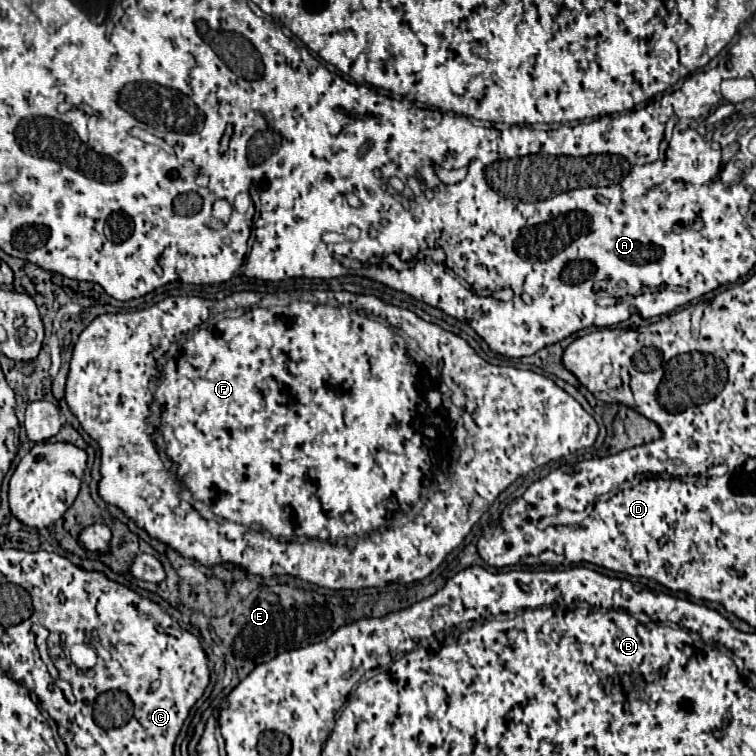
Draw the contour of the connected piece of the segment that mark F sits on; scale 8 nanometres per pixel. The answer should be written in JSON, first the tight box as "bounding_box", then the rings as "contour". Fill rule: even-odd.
{"bounding_box":[64,290,598,590],"contour":[[[316,290],[316,291],[314,291],[314,292],[313,292],[313,293],[314,293],[314,296],[315,296],[315,297],[316,297],[316,299],[317,299],[317,301],[318,301],[318,302],[319,302],[319,303],[321,303],[321,304],[318,304],[318,302],[302,302],[302,300],[300,300],[300,302],[292,302],[292,304],[288,304],[288,306],[276,306],[276,308],[258,308],[258,306],[257,306],[257,302],[260,302],[260,301],[261,301],[261,300],[262,300],[262,298],[263,298],[263,296],[264,296],[264,294],[262,294],[262,293],[260,293],[260,296],[257,296],[257,292],[253,292],[253,291],[242,291],[242,292],[233,292],[233,293],[232,293],[232,294],[230,294],[230,295],[229,295],[229,296],[227,296],[227,297],[225,297],[225,298],[224,298],[224,299],[223,299],[223,300],[220,300],[220,301],[217,301],[217,300],[208,300],[208,299],[204,299],[204,298],[201,298],[201,297],[196,297],[196,296],[168,296],[168,297],[166,297],[166,298],[164,298],[164,300],[162,300],[162,302],[158,302],[158,304],[154,304],[154,306],[150,306],[150,307],[148,307],[148,308],[144,308],[144,309],[141,309],[141,310],[132,310],[132,311],[120,311],[120,312],[118,312],[118,313],[115,313],[115,314],[112,314],[112,313],[106,313],[106,314],[100,314],[100,316],[96,316],[96,318],[94,318],[94,320],[92,320],[92,322],[90,322],[90,324],[88,324],[88,326],[86,326],[86,328],[84,328],[84,330],[82,330],[82,334],[80,334],[80,336],[78,336],[78,342],[76,342],[76,344],[74,344],[74,350],[72,350],[72,360],[70,360],[70,372],[68,372],[68,380],[66,380],[66,396],[64,396],[64,400],[66,400],[66,404],[68,404],[68,408],[70,408],[70,410],[72,410],[72,414],[74,414],[74,416],[76,416],[76,418],[78,418],[78,422],[80,422],[80,426],[82,426],[82,430],[84,430],[84,432],[86,432],[86,434],[88,434],[88,436],[90,436],[90,438],[92,438],[92,440],[96,440],[96,442],[98,442],[98,446],[100,446],[100,452],[102,452],[102,454],[100,454],[100,476],[102,476],[102,478],[100,478],[100,482],[98,482],[98,494],[100,494],[100,498],[102,498],[102,500],[104,500],[104,502],[108,502],[108,504],[112,504],[112,506],[118,506],[118,508],[120,508],[120,510],[122,510],[122,512],[124,512],[124,514],[126,514],[126,516],[128,516],[128,518],[130,518],[130,520],[134,520],[134,522],[136,522],[136,526],[138,526],[138,528],[142,528],[142,530],[146,530],[146,532],[148,532],[148,534],[150,534],[150,536],[152,536],[152,538],[156,538],[156,540],[160,540],[160,542],[164,542],[164,544],[168,544],[168,546],[170,546],[170,548],[172,548],[172,550],[176,550],[176,552],[178,552],[178,554],[180,554],[180,556],[184,556],[184,558],[190,558],[190,560],[196,560],[196,562],[200,562],[200,564],[202,564],[202,566],[220,566],[220,564],[234,564],[234,566],[238,566],[238,568],[242,568],[242,570],[246,570],[246,572],[248,572],[248,574],[256,574],[256,576],[262,576],[262,578],[272,578],[272,576],[284,576],[284,574],[288,574],[288,576],[294,576],[294,578],[300,578],[300,580],[304,580],[304,582],[310,582],[310,584],[316,584],[316,586],[322,586],[322,588],[330,588],[330,590],[360,590],[360,588],[370,588],[370,586],[386,586],[386,584],[390,584],[390,582],[398,582],[398,584],[408,584],[408,582],[416,582],[416,580],[422,580],[422,578],[426,578],[426,576],[428,576],[428,574],[430,574],[430,572],[434,572],[434,570],[436,570],[436,568],[438,568],[438,566],[440,566],[440,564],[442,564],[442,562],[444,562],[444,558],[446,558],[446,556],[448,556],[448,554],[450,554],[450,552],[452,552],[452,550],[454,550],[454,548],[456,548],[456,546],[460,546],[460,544],[462,544],[462,540],[464,540],[464,538],[466,538],[466,536],[468,536],[468,532],[470,532],[470,530],[472,530],[472,526],[474,526],[474,524],[476,524],[476,522],[478,522],[478,520],[480,520],[480,518],[482,518],[482,514],[484,514],[484,512],[486,512],[486,510],[488,510],[488,508],[490,508],[490,506],[492,506],[492,504],[494,504],[494,500],[496,500],[496,498],[498,498],[498,496],[500,496],[500,492],[504,492],[504,490],[506,490],[506,488],[508,488],[508,486],[510,486],[510,484],[512,484],[512,482],[514,482],[514,480],[516,480],[516,478],[520,478],[520,477],[522,477],[522,476],[525,476],[525,475],[527,475],[527,474],[528,474],[528,473],[529,473],[529,472],[531,472],[531,471],[532,471],[532,470],[534,470],[534,468],[538,468],[538,466],[543,466],[543,465],[545,465],[545,464],[547,464],[547,463],[548,463],[548,462],[550,462],[550,461],[552,461],[552,460],[553,460],[553,461],[556,461],[556,460],[559,460],[559,459],[560,459],[560,458],[562,458],[562,457],[564,457],[564,456],[566,456],[566,455],[568,455],[568,454],[572,454],[572,452],[576,452],[576,450],[580,450],[580,448],[588,448],[588,446],[592,446],[592,444],[594,444],[594,440],[596,440],[596,436],[598,436],[598,424],[596,424],[596,420],[594,420],[594,418],[592,418],[592,416],[590,416],[590,414],[588,414],[588,412],[586,412],[586,410],[584,410],[584,408],[582,408],[582,406],[580,406],[580,404],[578,404],[578,402],[576,402],[576,400],[574,400],[574,398],[572,398],[572,396],[570,396],[570,394],[568,394],[568,392],[564,392],[564,390],[562,390],[562,388],[560,388],[560,386],[556,386],[556,382],[554,382],[554,380],[552,380],[552,378],[548,378],[548,376],[544,376],[544,374],[536,374],[536,372],[532,372],[532,370],[526,370],[526,369],[520,369],[520,368],[517,368],[517,367],[514,367],[514,366],[501,366],[501,365],[500,365],[500,366],[494,366],[494,364],[490,364],[490,362],[486,362],[486,360],[482,360],[482,358],[480,358],[480,356],[478,356],[478,354],[476,354],[476,350],[474,350],[474,348],[472,348],[472,346],[470,346],[470,344],[468,344],[468,342],[466,342],[466,340],[464,340],[464,338],[460,338],[460,336],[456,336],[456,334],[452,334],[452,332],[446,332],[446,330],[443,330],[443,329],[442,329],[442,328],[440,328],[440,326],[438,326],[438,325],[436,325],[436,324],[434,324],[434,323],[430,323],[430,322],[426,322],[426,321],[425,321],[425,320],[423,320],[423,319],[421,319],[421,318],[420,318],[420,317],[418,317],[418,316],[416,316],[416,314],[414,314],[414,312],[410,312],[410,310],[404,310],[404,308],[398,308],[398,306],[390,306],[390,304],[386,304],[386,302],[384,302],[384,300],[380,300],[380,298],[376,298],[376,296],[372,296],[372,294],[354,294],[354,293],[350,293],[350,292],[347,292],[347,291],[339,291],[339,292],[333,292],[333,291],[325,291],[325,290]],[[329,299],[336,299],[336,300],[338,300],[338,302],[340,302],[340,304],[344,304],[344,306],[330,306],[330,304],[325,304],[325,303],[326,303],[326,302],[327,302],[327,301],[328,301],[328,300],[329,300]],[[239,308],[242,308],[242,309],[246,309],[246,308],[247,308],[247,309],[248,309],[248,308],[250,308],[250,310],[246,310],[246,312],[244,312],[244,314],[242,314],[242,316],[236,316],[236,318],[230,318],[230,316],[228,316],[228,318],[224,318],[224,320],[222,320],[222,316],[224,316],[224,314],[220,314],[220,312],[228,312],[228,311],[231,311],[231,310],[237,310],[237,309],[239,309]],[[394,326],[396,326],[396,328],[398,328],[398,329],[400,329],[400,330],[401,330],[401,331],[402,331],[402,332],[403,332],[403,333],[404,333],[404,334],[405,334],[405,335],[406,335],[406,336],[409,336],[409,337],[415,337],[415,339],[416,339],[416,341],[417,341],[417,343],[418,343],[418,345],[419,345],[419,346],[420,346],[420,348],[421,348],[421,349],[422,349],[422,350],[423,350],[423,351],[425,351],[425,352],[426,352],[426,354],[428,354],[428,355],[429,355],[429,356],[430,356],[430,358],[432,358],[432,362],[430,362],[430,358],[424,358],[424,352],[422,352],[422,354],[420,354],[420,350],[416,350],[416,356],[414,356],[414,348],[410,348],[410,344],[408,344],[408,342],[406,342],[406,340],[404,340],[404,336],[402,336],[402,334],[400,334],[400,332],[398,332],[398,330],[396,330],[396,328],[394,328]],[[190,330],[192,330],[192,336],[190,336],[190,338],[186,338],[186,340],[184,340],[184,342],[182,342],[182,346],[180,346],[180,352],[178,352],[178,356],[176,356],[176,358],[168,358],[168,360],[166,360],[166,362],[164,362],[164,364],[162,364],[162,368],[160,368],[160,378],[158,378],[158,386],[156,386],[156,392],[154,392],[154,400],[152,400],[152,392],[150,392],[150,390],[148,390],[148,382],[150,382],[150,380],[154,380],[154,378],[156,378],[156,376],[158,376],[158,370],[156,370],[156,360],[158,360],[158,358],[160,358],[160,356],[162,356],[162,354],[164,354],[164,352],[166,352],[166,350],[168,350],[168,348],[170,348],[170,344],[172,344],[172,342],[174,342],[174,340],[176,340],[176,338],[180,338],[180,336],[182,336],[182,334],[186,334],[186,332],[190,332]],[[442,372],[444,372],[444,375],[448,375],[448,376],[450,376],[450,377],[451,377],[451,378],[452,378],[452,380],[453,380],[453,381],[454,381],[454,382],[455,382],[455,383],[456,383],[456,384],[458,384],[458,386],[460,386],[460,388],[462,388],[462,395],[458,395],[458,394],[460,394],[460,391],[459,391],[459,390],[458,390],[458,389],[457,389],[457,390],[453,390],[453,393],[454,393],[454,395],[453,395],[453,396],[454,396],[454,402],[455,402],[455,404],[456,404],[456,405],[457,405],[457,406],[460,406],[460,407],[461,407],[461,406],[464,406],[464,404],[465,404],[465,402],[466,402],[466,398],[468,398],[468,408],[466,408],[466,410],[468,410],[468,412],[470,412],[470,414],[472,414],[472,418],[474,418],[474,422],[476,422],[476,424],[478,424],[478,432],[476,432],[476,436],[474,436],[474,438],[466,438],[466,442],[468,442],[468,444],[466,444],[466,446],[462,446],[462,448],[460,448],[460,446],[456,446],[456,422],[454,422],[454,420],[456,420],[456,412],[458,412],[458,408],[456,408],[456,406],[454,406],[454,404],[452,404],[452,396],[450,396],[450,402],[446,402],[446,400],[444,400],[444,398],[446,398],[446,396],[448,396],[448,392],[446,392],[446,384],[444,384],[444,386],[442,386],[442,380],[440,380],[440,378],[444,378],[444,376],[442,376]],[[150,402],[152,402],[152,410],[154,410],[154,414],[156,414],[156,416],[158,416],[158,418],[160,418],[160,426],[158,426],[158,430],[160,430],[160,434],[162,434],[162,438],[164,438],[164,448],[162,448],[162,450],[164,450],[164,454],[166,454],[166,456],[168,456],[168,458],[170,458],[170,460],[172,460],[172,462],[174,462],[174,464],[172,464],[172,466],[170,466],[170,470],[172,470],[172,472],[174,472],[174,474],[176,474],[176,476],[174,476],[174,474],[172,474],[172,472],[170,472],[170,470],[166,470],[166,468],[164,468],[164,466],[162,466],[162,458],[160,458],[160,454],[158,454],[158,448],[156,448],[156,446],[154,446],[154,440],[152,440],[152,436],[150,436],[150,434],[152,434],[152,428],[148,428],[148,424],[146,424],[146,418],[148,418],[148,416],[150,416]],[[180,482],[182,482],[182,486],[184,486],[184,488],[188,488],[188,490],[190,490],[190,494],[192,494],[192,498],[194,498],[194,500],[200,500],[200,502],[204,502],[204,504],[208,504],[208,502],[210,502],[210,510],[212,510],[212,512],[214,512],[214,514],[216,514],[216,516],[218,516],[218,518],[222,518],[222,520],[228,520],[228,522],[206,522],[206,520],[204,520],[204,518],[202,518],[202,516],[200,516],[200,514],[198,514],[198,512],[196,512],[196,510],[194,510],[194,508],[192,508],[192,506],[190,506],[190,504],[188,504],[188,502],[184,502],[184,500],[182,500],[182,498],[180,498],[180,496],[178,496],[178,494],[180,494],[180,492],[182,492],[182,488],[180,488]]]}

